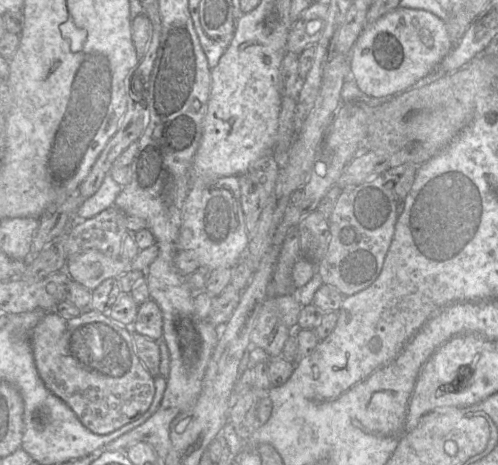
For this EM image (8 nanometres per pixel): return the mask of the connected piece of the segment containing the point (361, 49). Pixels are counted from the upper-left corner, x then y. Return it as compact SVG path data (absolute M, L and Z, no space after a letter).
M398 6L364 27L350 53L350 74L366 97L392 97L418 85L453 47L444 20L430 11Z

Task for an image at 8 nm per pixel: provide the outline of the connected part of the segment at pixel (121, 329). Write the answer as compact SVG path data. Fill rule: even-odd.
M87 309L72 318L48 311L30 332L35 365L46 388L63 400L87 429L98 435L110 434L139 419L149 409L155 395L155 377L138 357L131 330L107 313Z

